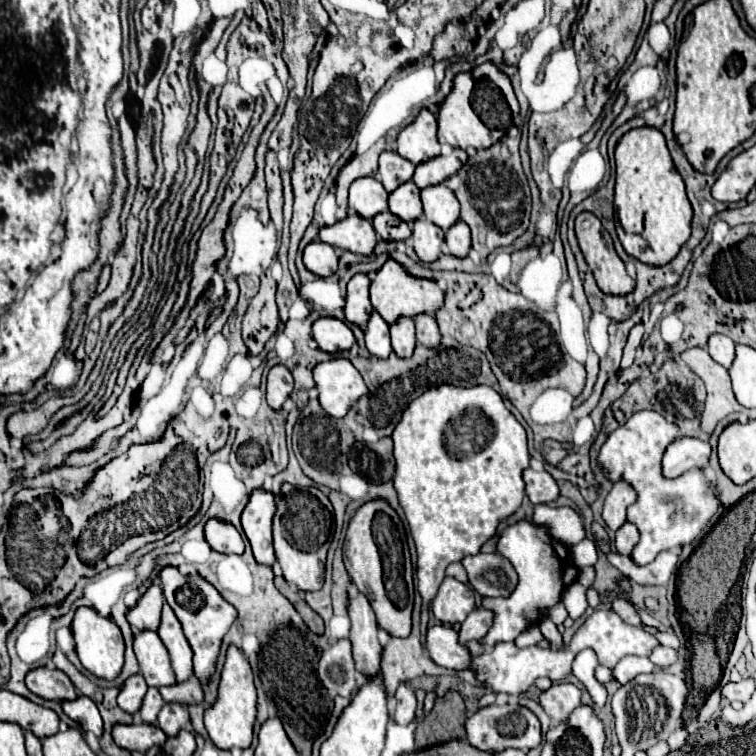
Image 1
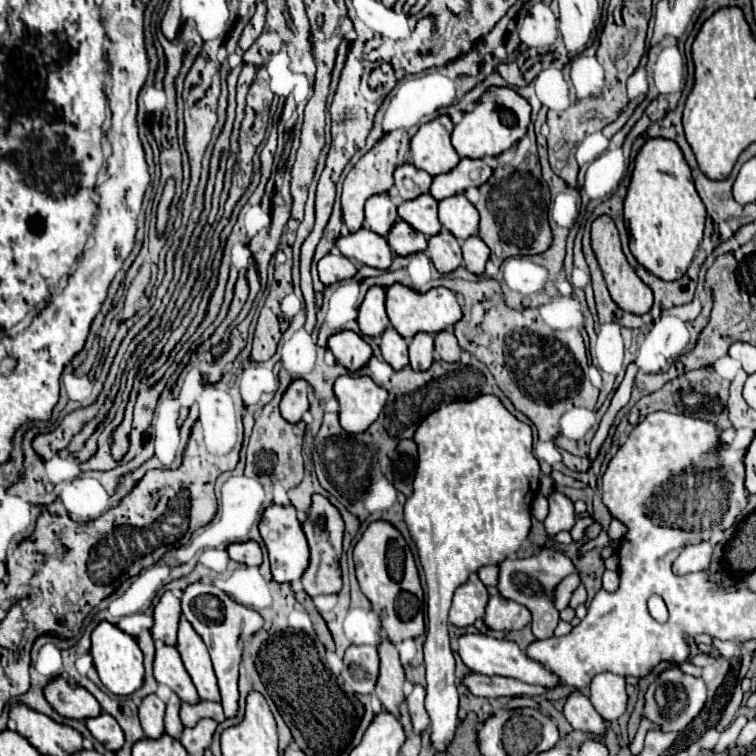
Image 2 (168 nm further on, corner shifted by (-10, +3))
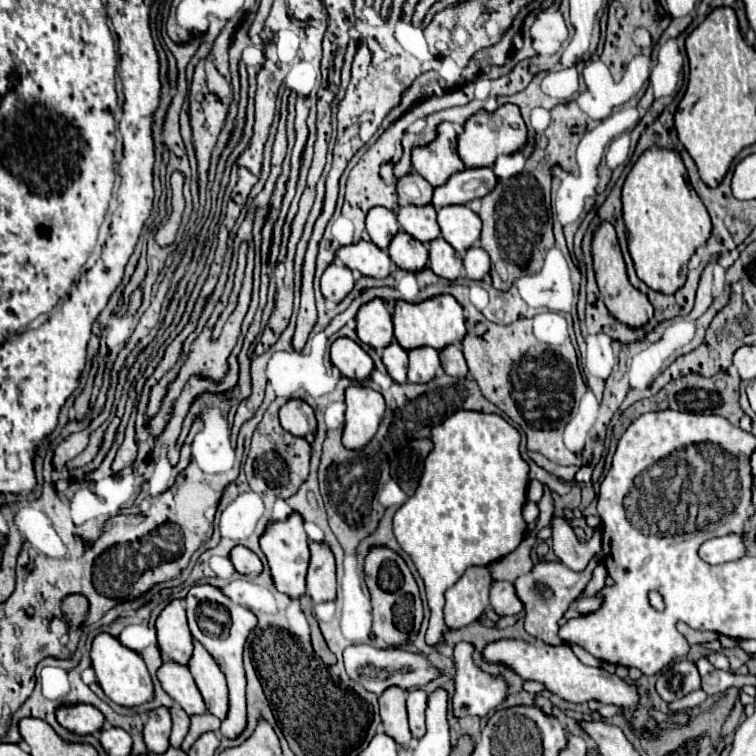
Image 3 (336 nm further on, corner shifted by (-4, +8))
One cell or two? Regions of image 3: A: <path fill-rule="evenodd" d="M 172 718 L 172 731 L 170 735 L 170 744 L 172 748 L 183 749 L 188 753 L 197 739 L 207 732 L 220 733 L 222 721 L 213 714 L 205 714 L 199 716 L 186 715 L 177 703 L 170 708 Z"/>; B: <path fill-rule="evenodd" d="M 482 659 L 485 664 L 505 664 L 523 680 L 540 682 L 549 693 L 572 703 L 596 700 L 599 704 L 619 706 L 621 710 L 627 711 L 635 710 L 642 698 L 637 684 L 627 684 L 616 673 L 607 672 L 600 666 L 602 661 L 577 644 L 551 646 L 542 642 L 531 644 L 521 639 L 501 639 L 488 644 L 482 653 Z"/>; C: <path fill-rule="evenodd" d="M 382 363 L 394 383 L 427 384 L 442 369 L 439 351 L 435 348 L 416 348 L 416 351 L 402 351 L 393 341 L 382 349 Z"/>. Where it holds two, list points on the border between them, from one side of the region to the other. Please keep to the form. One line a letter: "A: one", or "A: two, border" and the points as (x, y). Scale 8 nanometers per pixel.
A: two, border (190, 716), (188, 732), (180, 747)
B: two, border (569, 645), (572, 651), (586, 665), (600, 667)
C: two, border (408, 352), (407, 367), (408, 381)

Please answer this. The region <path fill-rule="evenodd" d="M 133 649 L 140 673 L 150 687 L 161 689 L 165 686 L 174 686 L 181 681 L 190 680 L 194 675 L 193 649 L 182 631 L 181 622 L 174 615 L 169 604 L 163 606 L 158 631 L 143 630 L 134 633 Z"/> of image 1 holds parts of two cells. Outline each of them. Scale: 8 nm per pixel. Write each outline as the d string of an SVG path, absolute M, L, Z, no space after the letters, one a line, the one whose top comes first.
M169 604L163 606L161 623L158 625L156 633L170 656L170 664L173 667L177 683L190 680L190 677L194 675L194 652L182 631L181 622L174 615Z
M156 631L134 633L133 649L148 686L161 689L178 684L170 656Z

